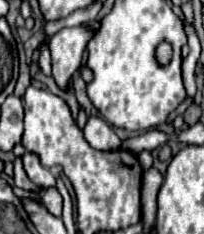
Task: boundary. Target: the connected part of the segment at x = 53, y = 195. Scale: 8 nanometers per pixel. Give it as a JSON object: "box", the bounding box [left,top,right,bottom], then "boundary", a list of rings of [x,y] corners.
{"box":[43,187,63,217],"boundary":[[[49,187],[43,191],[43,205],[47,207],[47,211],[55,217],[61,217],[61,211],[63,211],[63,199],[59,195],[59,191],[55,187]]]}

